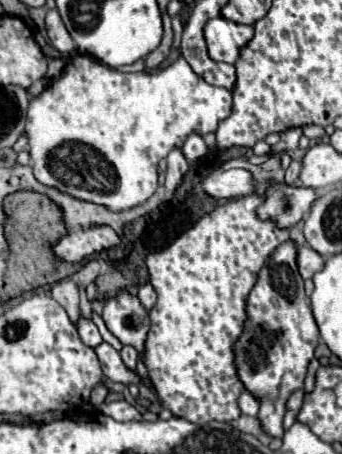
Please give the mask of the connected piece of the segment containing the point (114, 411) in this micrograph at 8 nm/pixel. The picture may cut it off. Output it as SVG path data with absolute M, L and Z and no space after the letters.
M112 402L112 404L102 404L100 412L104 412L106 416L112 416L114 420L120 422L128 422L128 420L142 420L142 414L128 402Z

